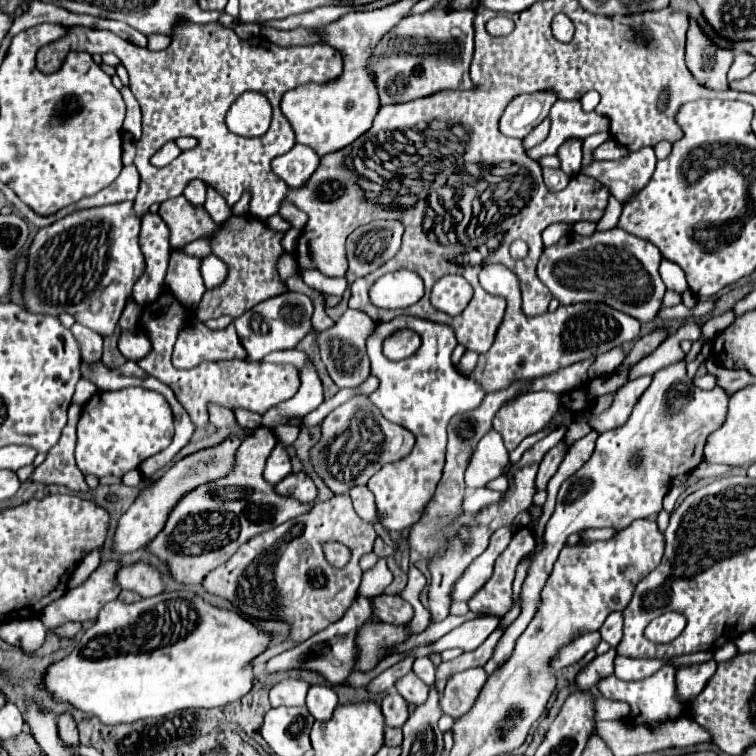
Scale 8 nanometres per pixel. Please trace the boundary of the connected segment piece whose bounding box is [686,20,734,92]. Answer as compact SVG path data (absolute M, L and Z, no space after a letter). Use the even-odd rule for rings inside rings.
M690 20L686 38L686 66L698 84L710 90L726 90L726 72L734 60L732 50L720 50L702 34L698 24Z

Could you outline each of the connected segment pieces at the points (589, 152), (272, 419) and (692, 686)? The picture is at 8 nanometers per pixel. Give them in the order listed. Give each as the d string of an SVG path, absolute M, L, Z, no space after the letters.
M602 132L602 134L588 136L588 138L584 140L584 158L582 158L582 166L594 162L594 150L596 150L596 146L600 146L606 138L608 138L608 132Z
M312 366L300 373L301 385L289 400L271 408L263 415L262 423L267 428L287 425L290 419L303 417L315 410L324 401L323 383Z
M708 660L704 664L694 664L694 666L678 666L676 698L682 704L692 704L692 700L706 688L714 672L716 672L714 660Z

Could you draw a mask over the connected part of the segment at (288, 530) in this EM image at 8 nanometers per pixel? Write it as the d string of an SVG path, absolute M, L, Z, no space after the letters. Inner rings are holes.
M334 494L330 500L314 502L314 506L306 514L300 514L300 516L296 516L272 530L266 530L266 532L254 536L250 542L242 544L240 550L226 564L208 572L202 586L208 594L226 598L242 616L254 616L258 620L286 622L290 626L288 640L300 644L300 642L308 640L310 636L314 636L316 632L330 626L332 622L336 622L338 618L342 618L342 614L356 600L358 588L362 582L362 570L358 566L358 560L364 554L372 552L374 540L376 540L374 524L364 522L354 512L352 502L350 502L350 494ZM326 542L342 542L352 550L352 558L346 568L336 570L328 564L328 560L324 558L324 544Z

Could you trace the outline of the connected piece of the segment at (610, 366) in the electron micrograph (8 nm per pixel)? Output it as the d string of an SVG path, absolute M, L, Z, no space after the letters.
M612 348L610 352L600 354L592 362L592 366L588 368L588 376L598 378L598 376L604 376L604 374L610 374L610 370L616 370L616 366L622 364L622 358L624 358L624 354L622 354L620 348Z

